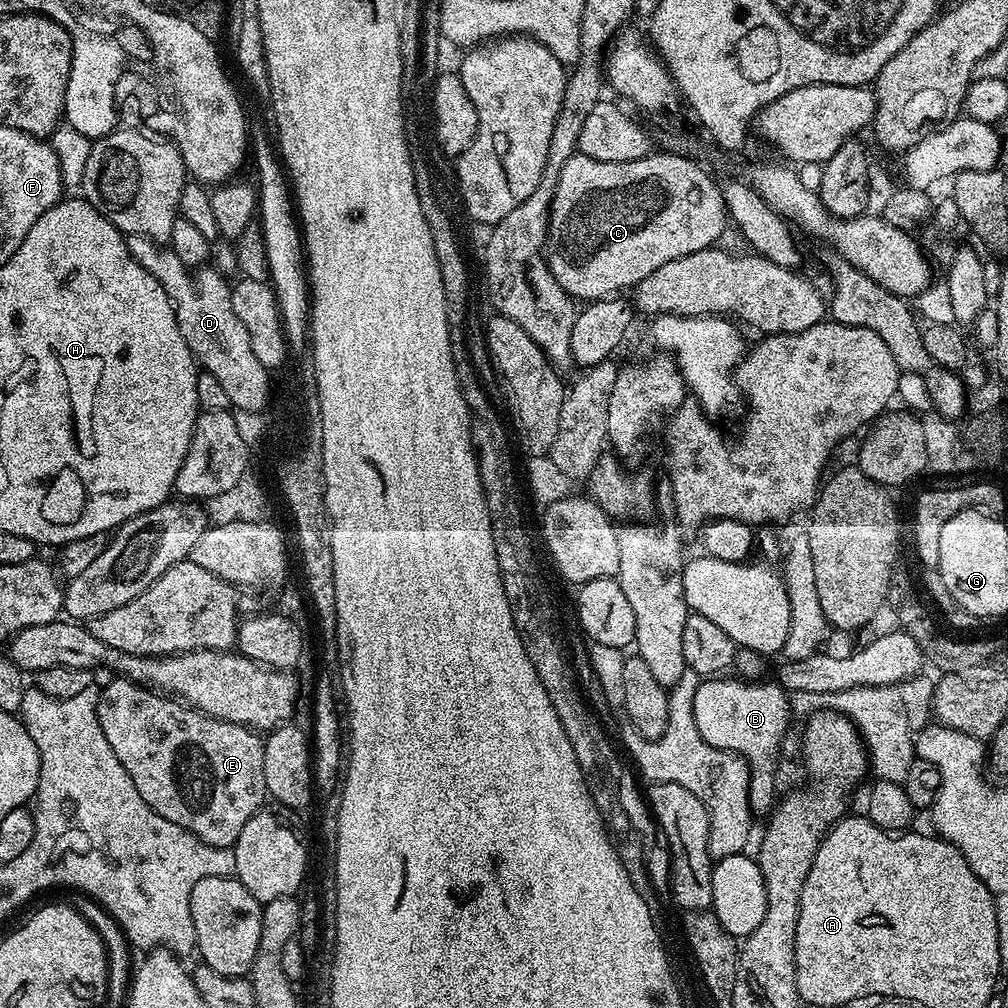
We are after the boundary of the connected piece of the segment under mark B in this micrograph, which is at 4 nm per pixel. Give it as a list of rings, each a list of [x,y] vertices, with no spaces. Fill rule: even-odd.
[[[732,678],[728,688],[716,688],[712,696],[704,696],[703,691],[694,694],[694,722],[698,726],[698,734],[710,746],[718,750],[735,752],[737,756],[744,757],[750,769],[752,781],[748,787],[748,805],[750,810],[757,817],[764,818],[771,813],[772,809],[778,803],[776,796],[776,755],[780,752],[780,743],[784,740],[784,735],[788,732],[788,719],[791,718],[792,712],[788,709],[789,693],[781,688],[779,683],[760,684],[761,682],[745,682],[740,678]]]

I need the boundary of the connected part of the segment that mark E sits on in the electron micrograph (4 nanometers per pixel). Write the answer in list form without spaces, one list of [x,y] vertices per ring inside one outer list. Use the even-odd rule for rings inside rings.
[[[112,678],[104,689],[99,689],[96,713],[102,734],[106,734],[106,742],[110,742],[110,750],[114,750],[118,762],[126,766],[126,774],[130,774],[140,797],[162,814],[162,818],[182,826],[204,844],[232,848],[238,834],[242,834],[242,826],[265,807],[264,740],[256,737],[259,735],[253,729],[215,720],[167,694],[123,678]]]

